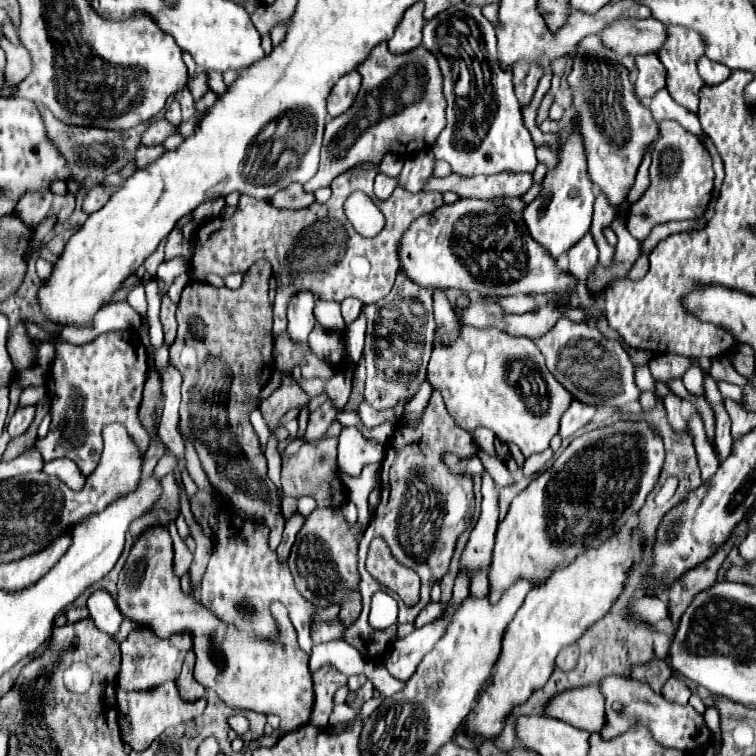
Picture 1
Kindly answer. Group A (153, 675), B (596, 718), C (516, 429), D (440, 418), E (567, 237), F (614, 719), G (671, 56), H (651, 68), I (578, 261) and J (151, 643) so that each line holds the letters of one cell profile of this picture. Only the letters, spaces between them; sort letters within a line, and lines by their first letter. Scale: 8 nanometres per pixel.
A J
B
C
D
E
F
G
H
I

